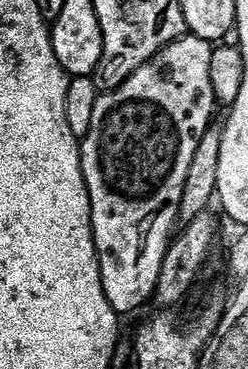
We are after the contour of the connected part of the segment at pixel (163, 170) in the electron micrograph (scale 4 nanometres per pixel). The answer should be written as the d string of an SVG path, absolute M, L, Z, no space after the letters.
M184 33L174 42L168 42L155 56L151 56L139 68L135 68L113 90L98 93L95 100L95 108L91 108L91 128L79 139L81 148L81 167L83 168L83 180L87 184L87 196L91 204L91 228L93 229L93 243L97 249L97 263L101 273L103 284L103 296L107 296L107 304L119 316L125 316L132 310L140 308L144 302L148 303L153 296L155 280L159 278L159 264L163 264L163 256L169 247L169 240L175 230L177 222L177 209L179 208L179 196L183 196L183 179L187 177L187 167L191 164L191 155L195 152L195 144L199 144L199 136L211 124L209 118L213 114L215 99L211 92L211 52L213 46L207 40L191 33Z

